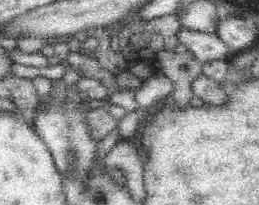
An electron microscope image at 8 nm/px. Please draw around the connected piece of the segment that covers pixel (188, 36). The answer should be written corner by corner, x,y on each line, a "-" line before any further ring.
181,28
178,35
180,43
188,48
189,54
196,63
204,64
222,59
232,60
236,55
217,34
187,31

